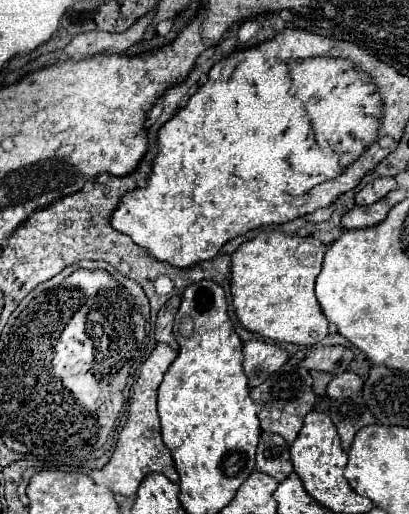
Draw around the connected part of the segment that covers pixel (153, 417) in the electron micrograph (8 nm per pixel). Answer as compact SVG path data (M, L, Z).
M156 344L154 352L142 364L140 374L136 378L134 394L132 394L132 400L130 400L130 406L128 406L128 420L126 420L126 426L122 428L122 432L118 436L118 444L116 444L116 450L114 450L110 462L102 470L82 470L96 484L106 486L116 496L124 496L124 498L136 496L140 482L144 480L146 474L152 474L152 472L160 472L166 478L170 478L172 482L178 482L178 472L174 468L170 450L166 450L162 436L160 436L160 418L158 418L158 412L156 412L156 390L162 382L164 372L174 362L174 358L176 358L176 352L170 346Z

